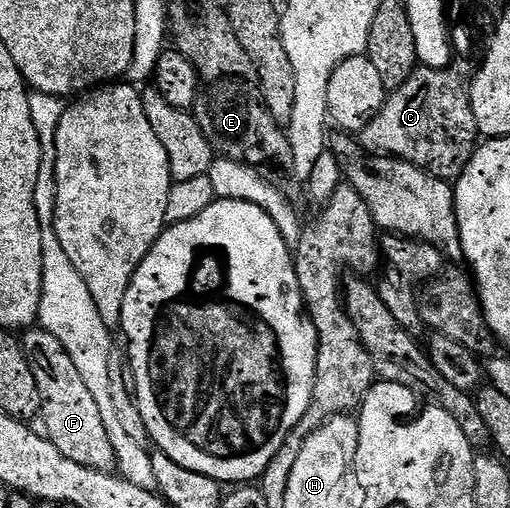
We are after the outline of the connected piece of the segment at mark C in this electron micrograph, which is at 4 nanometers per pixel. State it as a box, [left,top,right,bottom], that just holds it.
[359,65,479,180]

